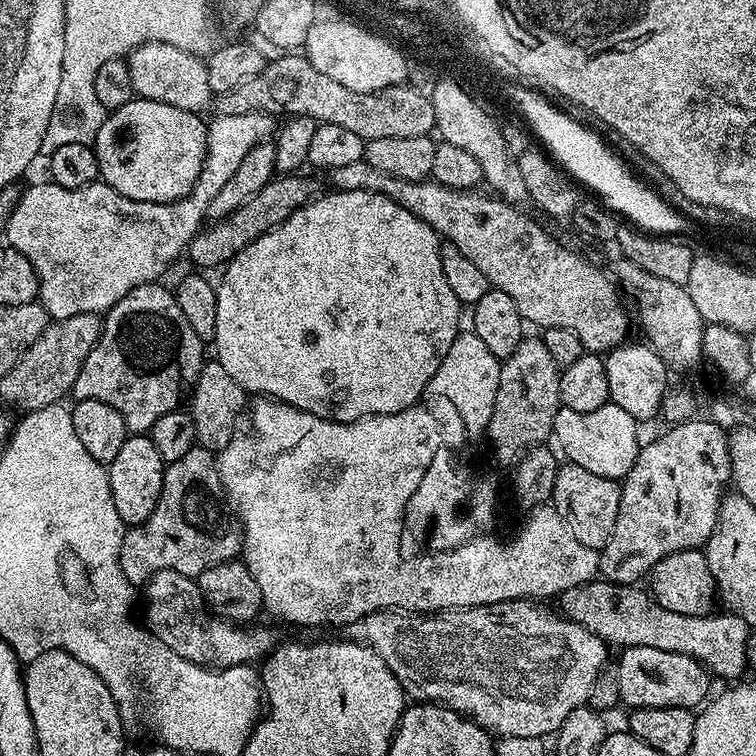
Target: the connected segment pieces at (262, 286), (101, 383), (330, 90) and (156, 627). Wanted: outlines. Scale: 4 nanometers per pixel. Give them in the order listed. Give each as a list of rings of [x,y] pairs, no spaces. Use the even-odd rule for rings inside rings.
[[[332,190],[329,193],[329,196],[317,195],[306,206],[294,210],[294,214],[290,214],[284,224],[279,224],[274,230],[262,234],[262,238],[250,242],[250,246],[246,246],[246,250],[239,252],[223,269],[224,277],[216,284],[218,330],[214,341],[214,356],[219,360],[222,370],[226,370],[226,374],[230,374],[230,378],[234,378],[234,382],[238,382],[245,393],[257,392],[257,397],[281,400],[283,404],[298,410],[348,424],[363,416],[398,414],[421,403],[423,396],[420,395],[429,391],[434,370],[442,366],[446,350],[454,346],[454,338],[462,330],[462,305],[458,298],[454,298],[454,290],[450,290],[450,285],[446,283],[446,274],[442,274],[441,237],[436,235],[429,224],[422,222],[422,218],[410,214],[410,210],[377,192]]]
[[[163,283],[143,284],[126,298],[122,298],[114,307],[109,308],[102,320],[100,337],[90,350],[90,358],[82,362],[82,370],[78,370],[78,378],[70,393],[73,401],[97,400],[106,402],[106,406],[114,406],[118,414],[122,414],[124,425],[129,433],[151,433],[154,422],[162,418],[162,414],[170,414],[181,407],[180,399],[195,384],[202,366],[206,363],[204,356],[205,341],[194,334],[190,322],[182,315],[171,287],[163,288]]]
[[[280,54],[277,56],[280,56],[277,60],[269,59],[265,63],[262,74],[258,74],[258,78],[250,78],[250,82],[245,82],[243,86],[238,86],[229,92],[219,93],[214,100],[215,115],[288,112],[284,114],[289,117],[309,116],[314,118],[317,124],[346,126],[346,130],[351,130],[352,133],[358,134],[366,142],[374,138],[426,136],[436,127],[434,106],[431,99],[425,93],[423,96],[416,88],[408,88],[407,83],[395,84],[393,88],[384,88],[381,92],[355,92],[346,86],[342,86],[342,82],[334,82],[334,78],[314,70],[314,66],[307,56],[303,54]]]
[[[158,570],[158,574],[148,580],[142,596],[148,599],[148,631],[154,633],[162,644],[170,646],[176,656],[192,664],[203,664],[213,670],[252,664],[256,659],[259,661],[267,657],[274,647],[270,629],[256,628],[253,632],[247,632],[244,629],[247,627],[237,626],[213,614],[199,583],[186,574],[178,574],[174,570]]]

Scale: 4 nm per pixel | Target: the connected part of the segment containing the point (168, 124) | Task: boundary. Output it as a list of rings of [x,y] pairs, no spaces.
[[[134,98],[105,115],[94,147],[103,183],[131,200],[165,204],[192,192],[208,153],[208,126],[203,115],[190,110]]]

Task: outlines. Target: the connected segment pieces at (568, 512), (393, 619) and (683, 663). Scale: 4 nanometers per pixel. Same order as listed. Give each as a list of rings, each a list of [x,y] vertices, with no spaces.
[[[567,462],[560,464],[554,482],[554,494],[551,507],[562,514],[562,522],[570,526],[574,538],[582,542],[582,546],[601,549],[614,530],[614,521],[618,518],[618,502],[620,501],[620,484],[610,478],[602,478],[602,474],[590,474],[590,470],[582,470],[582,466],[574,466]]]
[[[527,598],[435,614],[385,610],[343,625],[342,632],[355,644],[367,644],[380,655],[382,662],[390,666],[394,678],[398,678],[405,697],[441,704],[500,738],[548,738],[559,732],[562,722],[566,722],[574,710],[589,703],[595,679],[609,659],[609,649],[598,634],[540,604],[543,603]]]
[[[654,646],[623,649],[618,657],[620,699],[633,708],[695,709],[709,699],[710,673],[692,656],[670,654],[670,650],[654,650]]]

